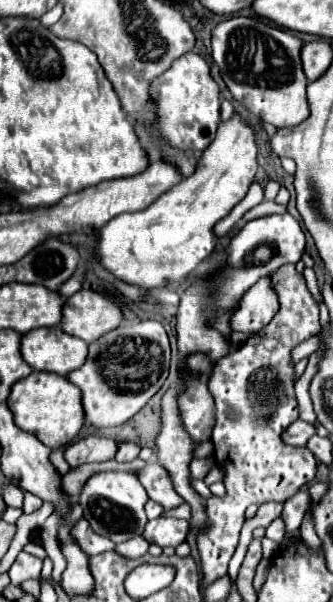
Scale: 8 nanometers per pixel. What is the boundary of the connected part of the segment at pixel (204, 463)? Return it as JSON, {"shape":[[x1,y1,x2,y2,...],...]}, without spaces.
{"shape":[[194,458,190,464,191,477,205,478,214,464,214,460,211,458]]}

